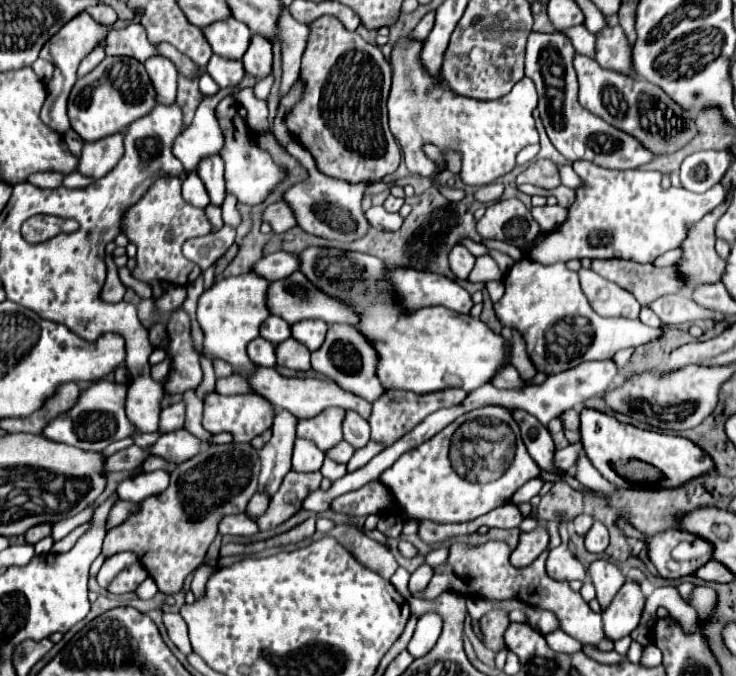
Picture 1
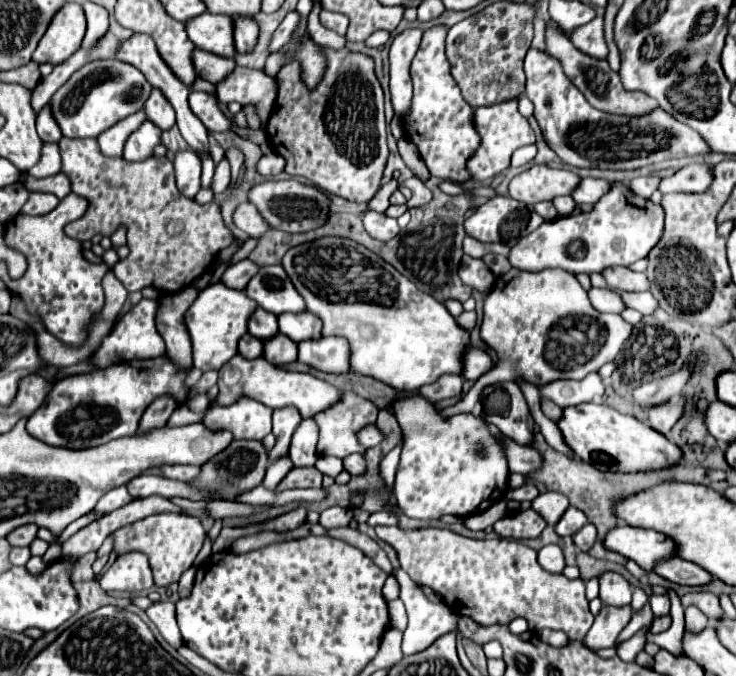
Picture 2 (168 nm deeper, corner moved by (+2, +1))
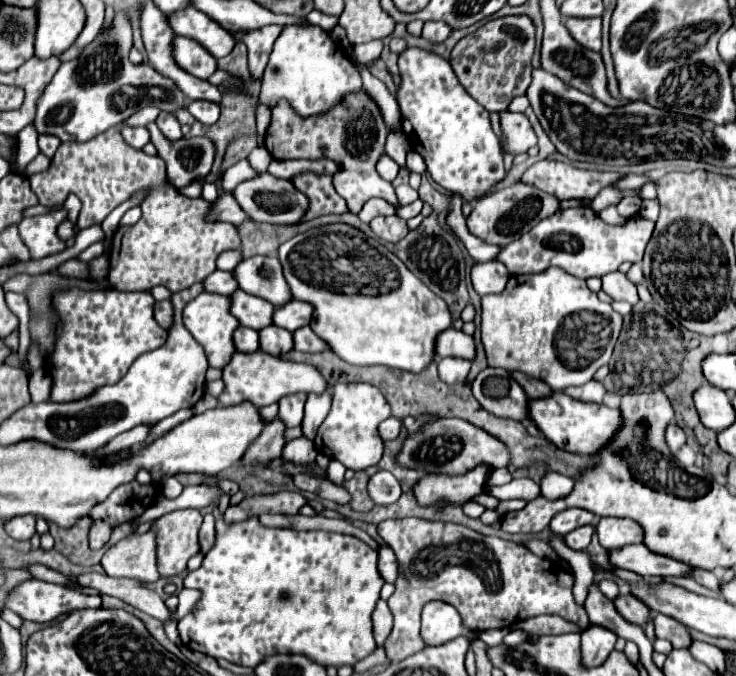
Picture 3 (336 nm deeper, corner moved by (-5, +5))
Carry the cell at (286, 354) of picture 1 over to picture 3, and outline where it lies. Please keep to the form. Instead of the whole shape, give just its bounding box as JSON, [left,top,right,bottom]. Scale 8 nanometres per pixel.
[258,325,292,355]

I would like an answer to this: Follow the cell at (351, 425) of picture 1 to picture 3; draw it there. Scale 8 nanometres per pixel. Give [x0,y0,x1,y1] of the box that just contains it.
[380,417,402,441]

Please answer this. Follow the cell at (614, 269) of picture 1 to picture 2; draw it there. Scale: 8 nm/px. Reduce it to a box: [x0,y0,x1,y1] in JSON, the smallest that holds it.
[601,265,649,291]

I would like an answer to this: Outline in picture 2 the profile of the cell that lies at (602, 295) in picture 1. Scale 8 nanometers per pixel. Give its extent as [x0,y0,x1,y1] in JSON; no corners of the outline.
[589,289,625,313]

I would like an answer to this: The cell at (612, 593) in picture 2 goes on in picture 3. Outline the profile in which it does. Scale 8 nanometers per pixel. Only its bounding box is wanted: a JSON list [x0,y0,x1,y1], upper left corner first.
[614,595,650,627]

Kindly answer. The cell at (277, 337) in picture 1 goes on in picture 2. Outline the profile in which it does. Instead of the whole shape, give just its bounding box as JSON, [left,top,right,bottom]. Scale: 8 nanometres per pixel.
[249,307,279,339]

